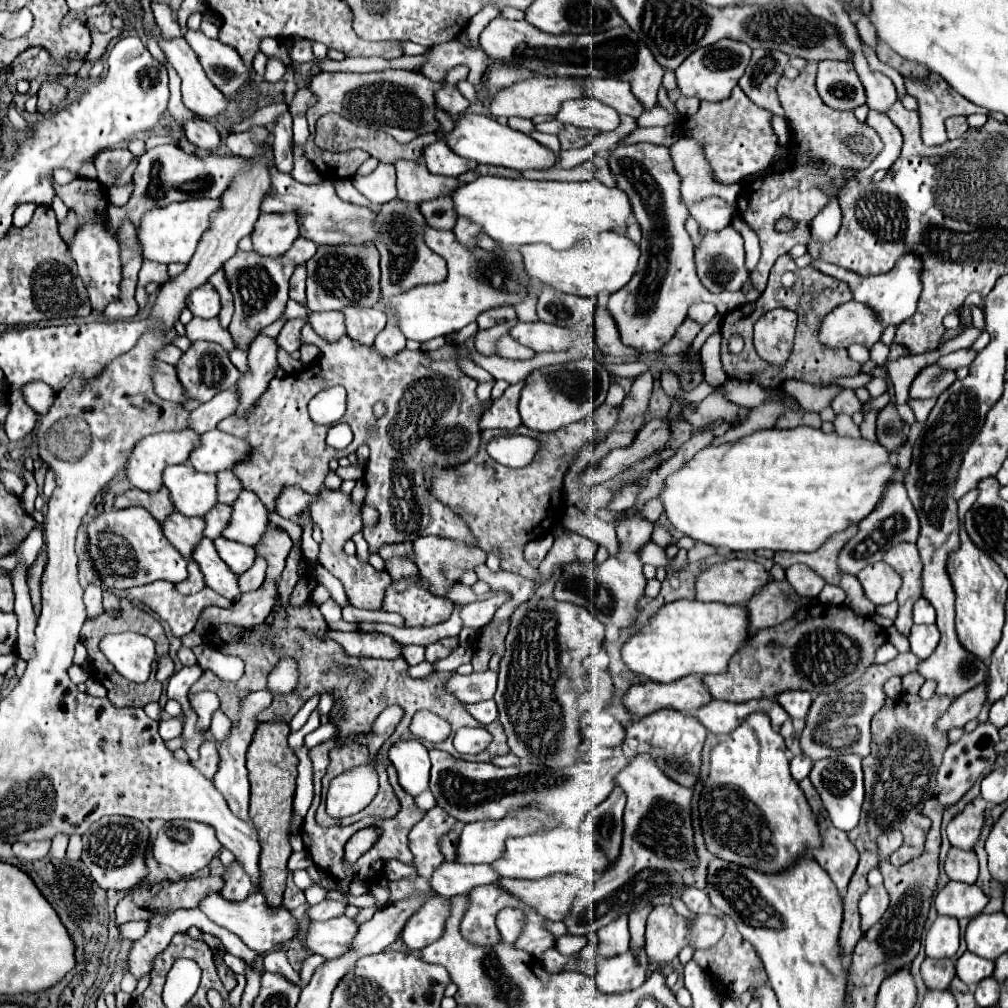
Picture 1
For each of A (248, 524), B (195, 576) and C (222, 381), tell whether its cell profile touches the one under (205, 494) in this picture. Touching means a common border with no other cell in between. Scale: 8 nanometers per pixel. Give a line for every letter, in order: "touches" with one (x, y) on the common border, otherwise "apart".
A: apart
B: apart
C: apart

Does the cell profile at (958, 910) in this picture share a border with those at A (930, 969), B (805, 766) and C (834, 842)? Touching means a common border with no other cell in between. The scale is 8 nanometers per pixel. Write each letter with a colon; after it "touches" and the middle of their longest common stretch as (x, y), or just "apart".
A: apart
B: apart
C: apart

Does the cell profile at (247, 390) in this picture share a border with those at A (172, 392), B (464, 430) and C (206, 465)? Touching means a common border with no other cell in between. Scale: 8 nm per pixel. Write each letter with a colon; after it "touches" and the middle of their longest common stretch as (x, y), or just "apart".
A: apart
B: touches (256, 401)
C: apart

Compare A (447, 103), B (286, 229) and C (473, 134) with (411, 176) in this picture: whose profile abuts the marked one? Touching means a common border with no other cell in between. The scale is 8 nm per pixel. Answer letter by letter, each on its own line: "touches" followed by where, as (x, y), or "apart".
A: apart
B: apart
C: apart

